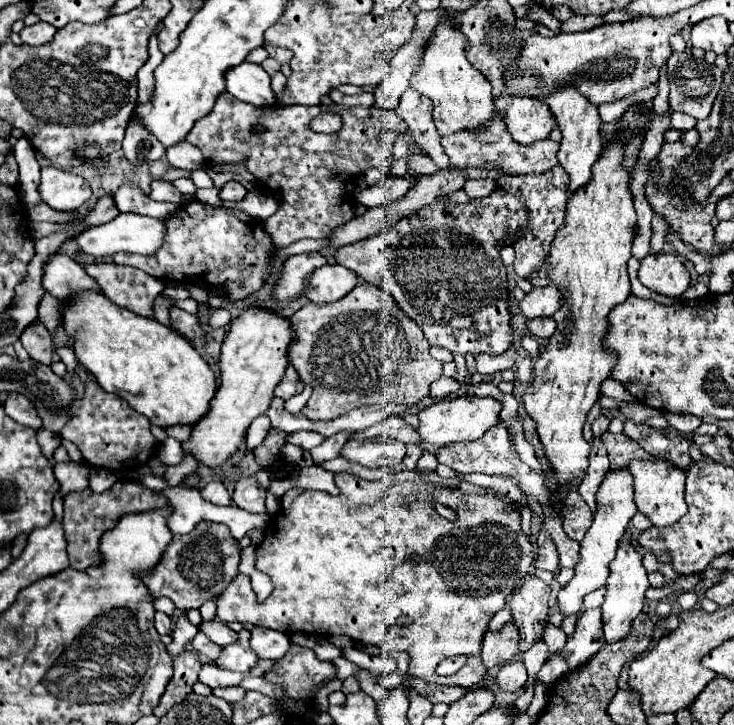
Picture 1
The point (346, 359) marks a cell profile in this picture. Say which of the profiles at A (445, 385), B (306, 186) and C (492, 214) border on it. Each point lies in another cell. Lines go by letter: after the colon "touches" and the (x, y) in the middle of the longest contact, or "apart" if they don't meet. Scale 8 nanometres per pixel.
A: touches (432, 382)
B: apart
C: touches (401, 309)

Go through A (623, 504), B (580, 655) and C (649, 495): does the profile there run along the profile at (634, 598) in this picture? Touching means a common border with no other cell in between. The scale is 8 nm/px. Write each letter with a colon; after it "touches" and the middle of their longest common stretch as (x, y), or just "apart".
A: touches (613, 559)
B: touches (602, 624)
C: apart

